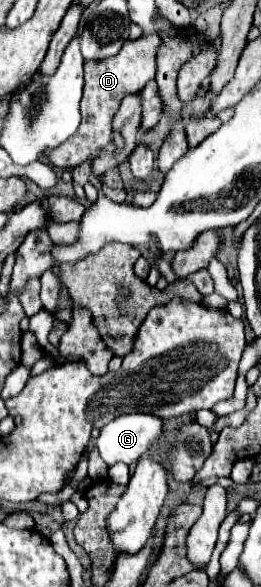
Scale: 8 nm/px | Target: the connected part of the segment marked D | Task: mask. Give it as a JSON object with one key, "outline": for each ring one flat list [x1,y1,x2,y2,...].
{"outline":[[148,35,140,37,136,41,126,41,120,49,118,55,102,61,90,61,84,63,84,97,80,103,82,109,82,125,78,129,78,135,70,137,58,151,50,151,50,163,54,167,70,169,78,167,86,161,92,161,94,157,100,155,100,151,112,141,112,129,110,129,110,119,114,111,118,109,120,101,126,95,138,93,146,83,154,81,156,75,156,55,160,51,162,39,158,35]]}

